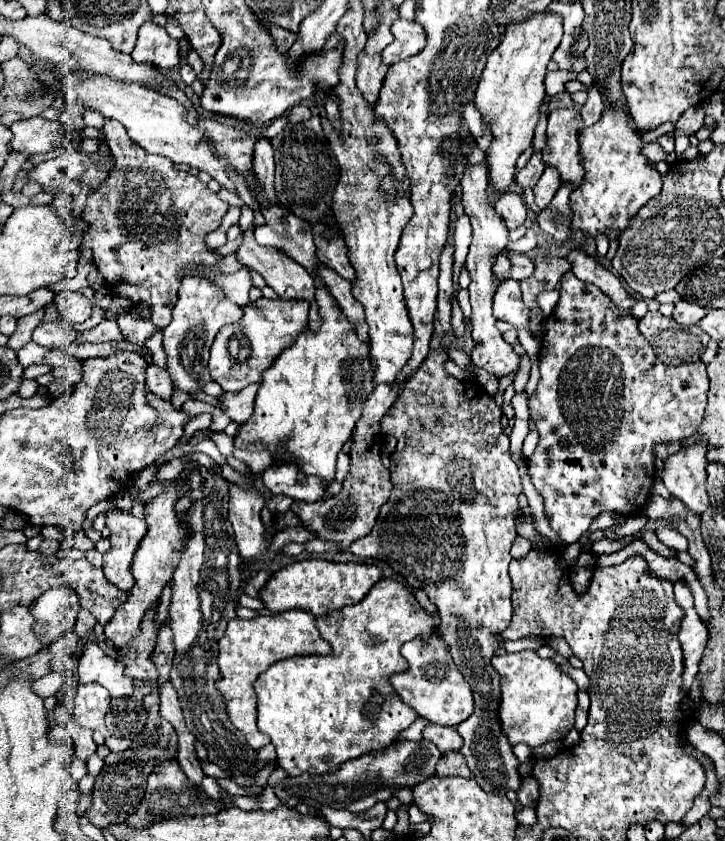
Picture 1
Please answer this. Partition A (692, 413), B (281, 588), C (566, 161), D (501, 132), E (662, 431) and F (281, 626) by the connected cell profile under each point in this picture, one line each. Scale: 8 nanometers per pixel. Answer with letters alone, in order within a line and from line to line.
A E
B
C
D
F

